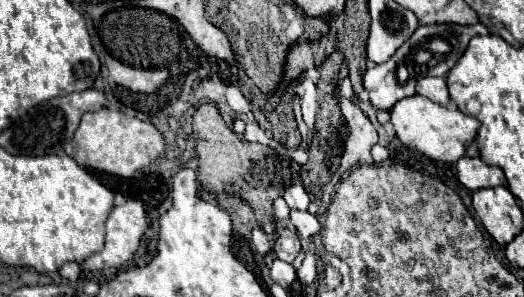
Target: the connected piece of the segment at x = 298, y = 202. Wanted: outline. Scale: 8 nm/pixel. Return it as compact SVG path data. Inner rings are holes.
M300 182L294 184L294 186L290 186L284 192L284 200L288 202L290 208L302 210L302 212L306 212L308 210L308 204L310 204L310 198L308 198L308 194L306 194L306 190L304 190L304 186Z

